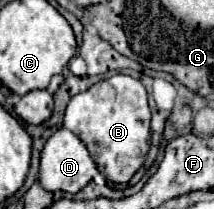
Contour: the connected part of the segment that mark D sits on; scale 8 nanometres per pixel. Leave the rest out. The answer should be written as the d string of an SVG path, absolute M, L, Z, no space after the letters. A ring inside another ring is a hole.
M61 127L59 131L55 131L55 133L45 141L45 147L43 147L43 151L41 151L39 183L41 183L47 191L77 193L77 191L83 189L95 175L97 175L97 167L95 167L93 159L89 157L87 147L83 145L83 141L81 141L75 133L71 133L69 129Z

